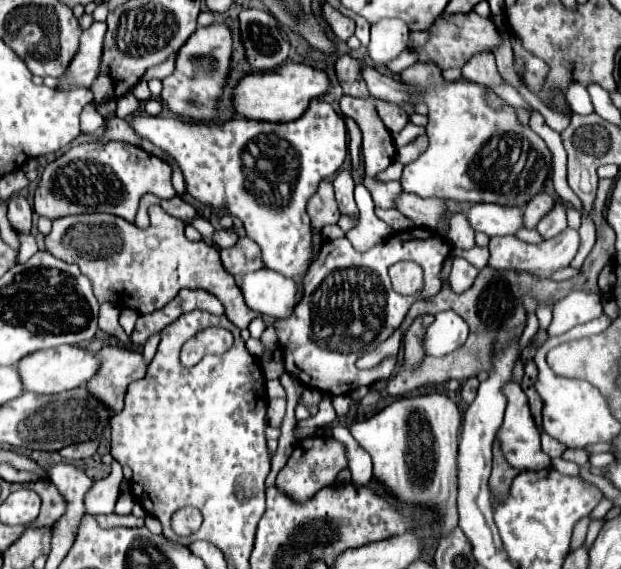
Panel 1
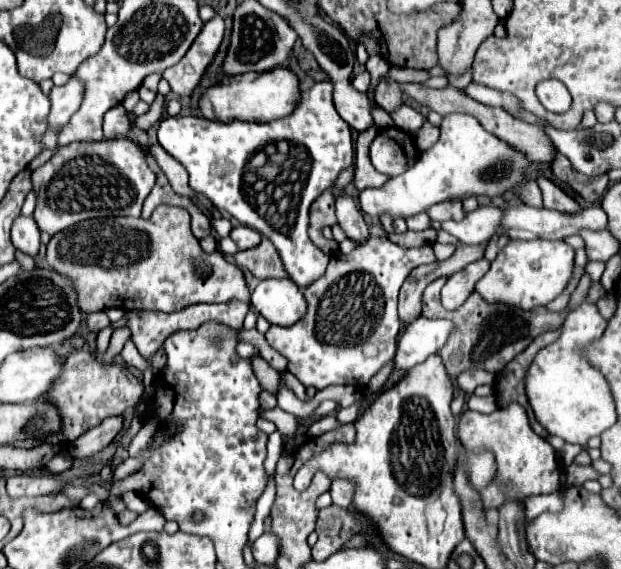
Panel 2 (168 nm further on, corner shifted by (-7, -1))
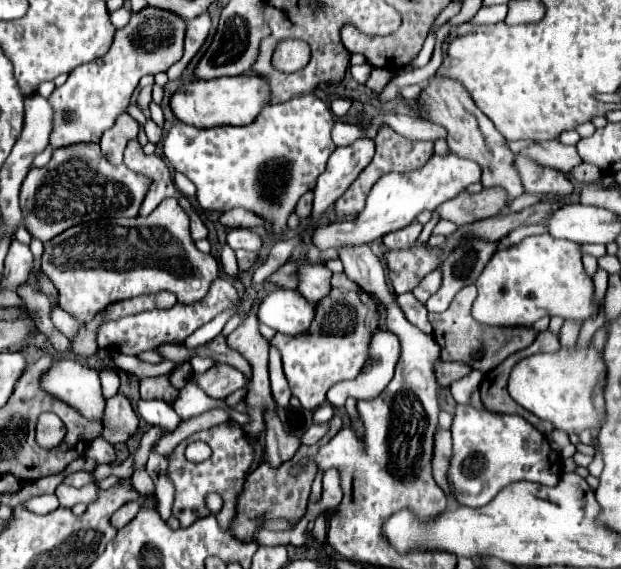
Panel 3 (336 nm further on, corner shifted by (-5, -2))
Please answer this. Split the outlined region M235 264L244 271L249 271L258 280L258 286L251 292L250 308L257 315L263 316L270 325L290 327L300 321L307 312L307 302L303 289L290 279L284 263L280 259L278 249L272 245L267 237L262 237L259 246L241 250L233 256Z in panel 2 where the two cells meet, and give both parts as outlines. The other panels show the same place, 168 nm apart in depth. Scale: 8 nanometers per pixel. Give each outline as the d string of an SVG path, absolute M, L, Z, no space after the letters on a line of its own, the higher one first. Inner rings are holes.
M265 236L262 237L259 246L241 250L233 257L238 267L252 273L258 281L289 278L278 249Z
M289 278L264 279L251 292L250 308L270 325L290 327L307 312L303 289Z

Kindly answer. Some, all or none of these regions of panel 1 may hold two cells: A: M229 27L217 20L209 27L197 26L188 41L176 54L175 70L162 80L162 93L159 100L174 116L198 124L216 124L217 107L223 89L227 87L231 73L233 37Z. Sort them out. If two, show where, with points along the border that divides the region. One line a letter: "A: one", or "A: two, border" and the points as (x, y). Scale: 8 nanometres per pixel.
A: one

